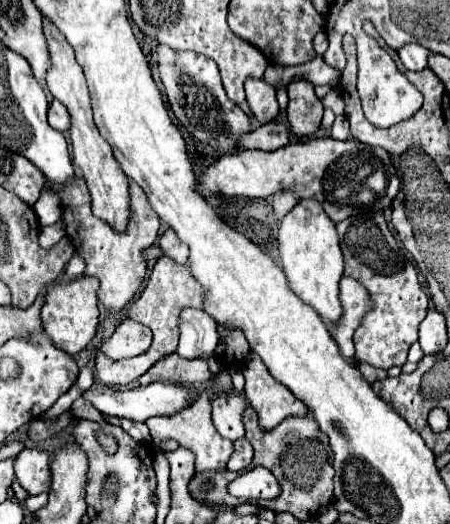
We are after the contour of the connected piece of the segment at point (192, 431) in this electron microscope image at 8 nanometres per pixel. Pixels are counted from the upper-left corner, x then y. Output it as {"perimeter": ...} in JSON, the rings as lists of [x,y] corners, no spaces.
{"perimeter":[[[200,393],[198,399],[184,411],[172,415],[172,417],[150,417],[146,421],[150,435],[154,439],[154,445],[159,453],[165,453],[161,445],[168,439],[176,439],[180,447],[190,449],[196,457],[196,469],[194,473],[204,473],[204,471],[222,471],[226,469],[226,463],[234,451],[232,443],[224,437],[218,435],[218,431],[212,425],[212,409],[210,409],[210,397],[206,393]]]}

